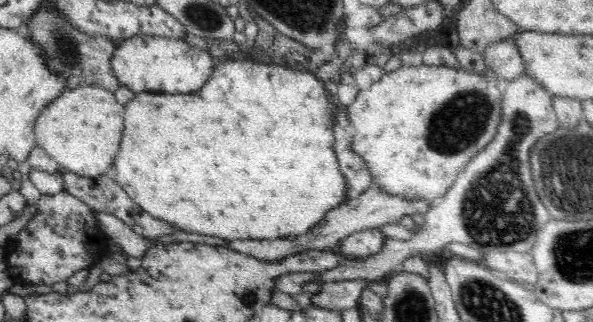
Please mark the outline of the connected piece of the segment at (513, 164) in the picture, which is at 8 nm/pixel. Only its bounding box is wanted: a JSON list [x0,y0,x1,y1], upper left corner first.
[314,74,558,282]

